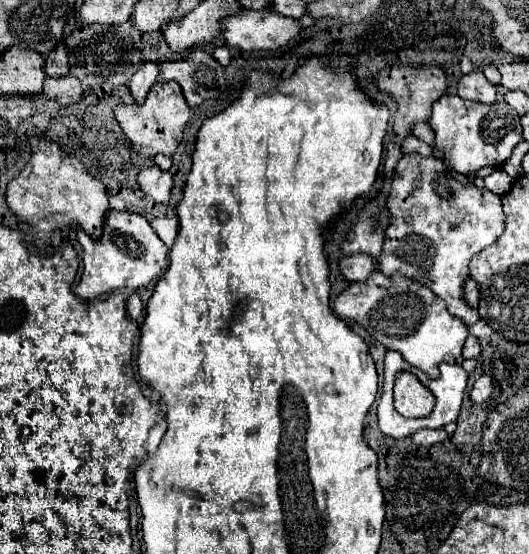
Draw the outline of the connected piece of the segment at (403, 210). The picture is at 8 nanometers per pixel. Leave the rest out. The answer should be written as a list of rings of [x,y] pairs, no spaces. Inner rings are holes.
[[[408,153],[396,163],[390,195],[386,199],[386,207],[390,211],[390,223],[384,231],[384,245],[378,257],[378,271],[382,271],[384,275],[392,275],[398,271],[404,277],[418,279],[420,285],[432,289],[440,299],[446,301],[450,315],[458,317],[462,323],[466,323],[466,327],[470,327],[480,319],[480,315],[464,301],[464,281],[470,277],[468,263],[478,251],[492,245],[502,235],[504,211],[500,197],[490,193],[486,187],[458,183],[455,179],[450,180],[449,195],[447,197],[440,195],[432,185],[440,173],[446,175],[444,163],[436,157],[422,157],[420,153]],[[422,269],[426,271],[426,275],[420,275]]]

